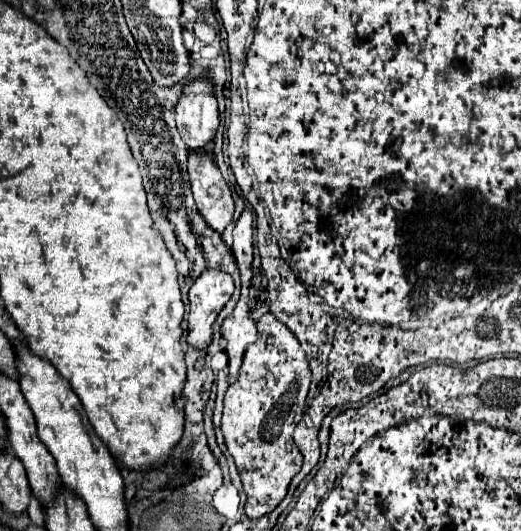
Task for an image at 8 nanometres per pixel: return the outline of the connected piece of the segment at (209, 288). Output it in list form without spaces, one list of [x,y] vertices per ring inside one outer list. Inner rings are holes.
[[[205,271],[189,289],[187,343],[205,349],[213,339],[213,323],[233,293],[233,279],[223,271]]]

